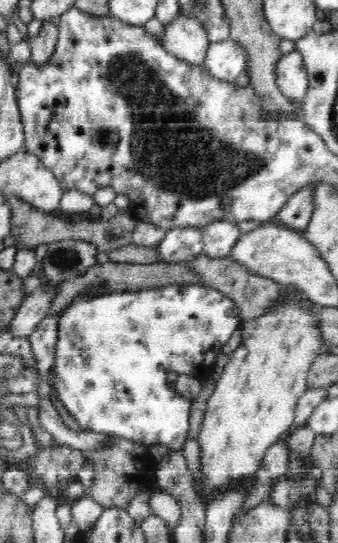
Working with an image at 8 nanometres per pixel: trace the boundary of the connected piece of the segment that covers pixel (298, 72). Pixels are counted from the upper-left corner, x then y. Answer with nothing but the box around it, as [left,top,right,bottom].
[275,49,308,105]

